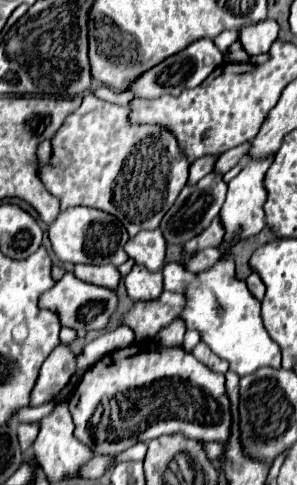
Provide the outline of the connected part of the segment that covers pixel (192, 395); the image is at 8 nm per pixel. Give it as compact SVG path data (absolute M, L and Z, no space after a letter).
M152 340L132 344L98 360L68 398L74 436L94 454L118 454L136 442L182 432L202 442L226 444L232 414L224 376L212 372L182 348L164 348Z

